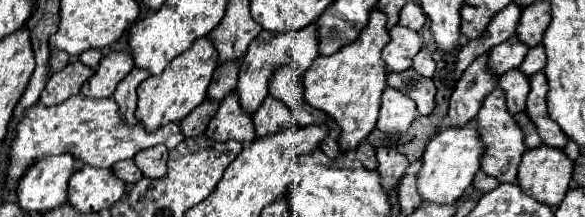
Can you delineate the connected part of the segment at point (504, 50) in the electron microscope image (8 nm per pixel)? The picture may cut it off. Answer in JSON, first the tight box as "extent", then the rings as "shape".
{"extent":[488,35,528,75],"shape":[[[512,35],[506,43],[500,43],[498,47],[492,47],[492,51],[488,53],[488,71],[492,75],[504,75],[510,69],[518,69],[520,63],[524,61],[528,47],[524,43],[520,43],[520,39],[516,35]]]}

